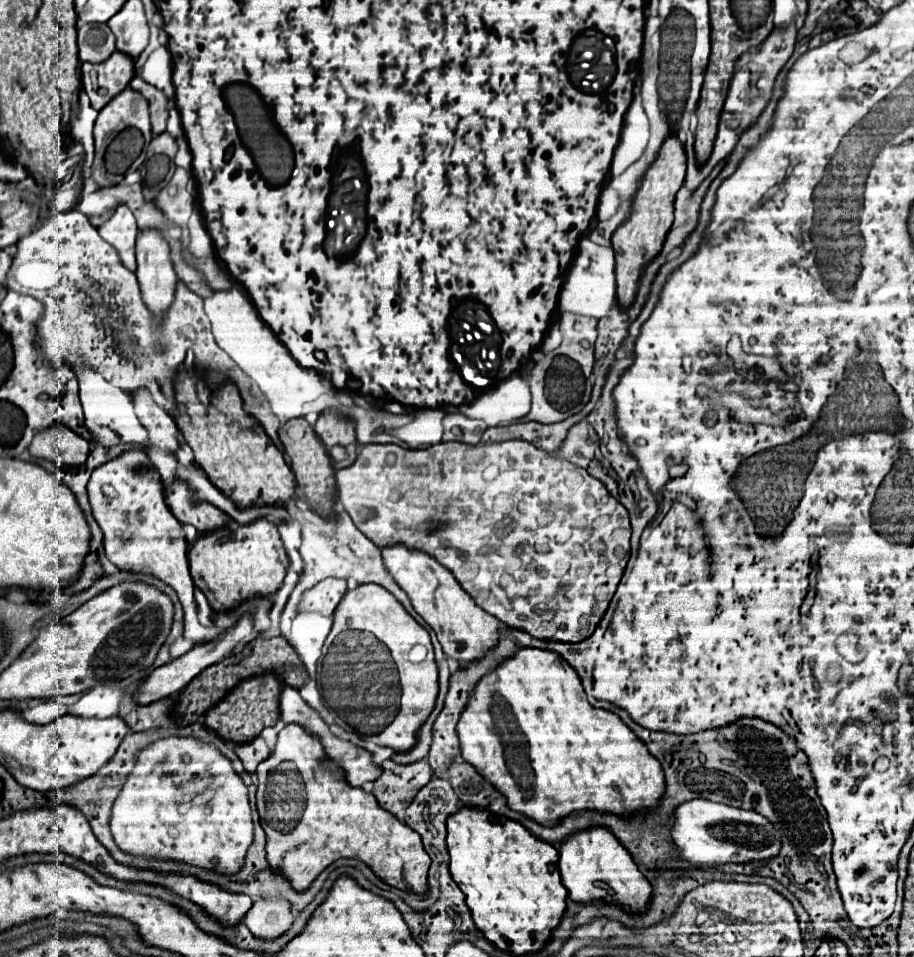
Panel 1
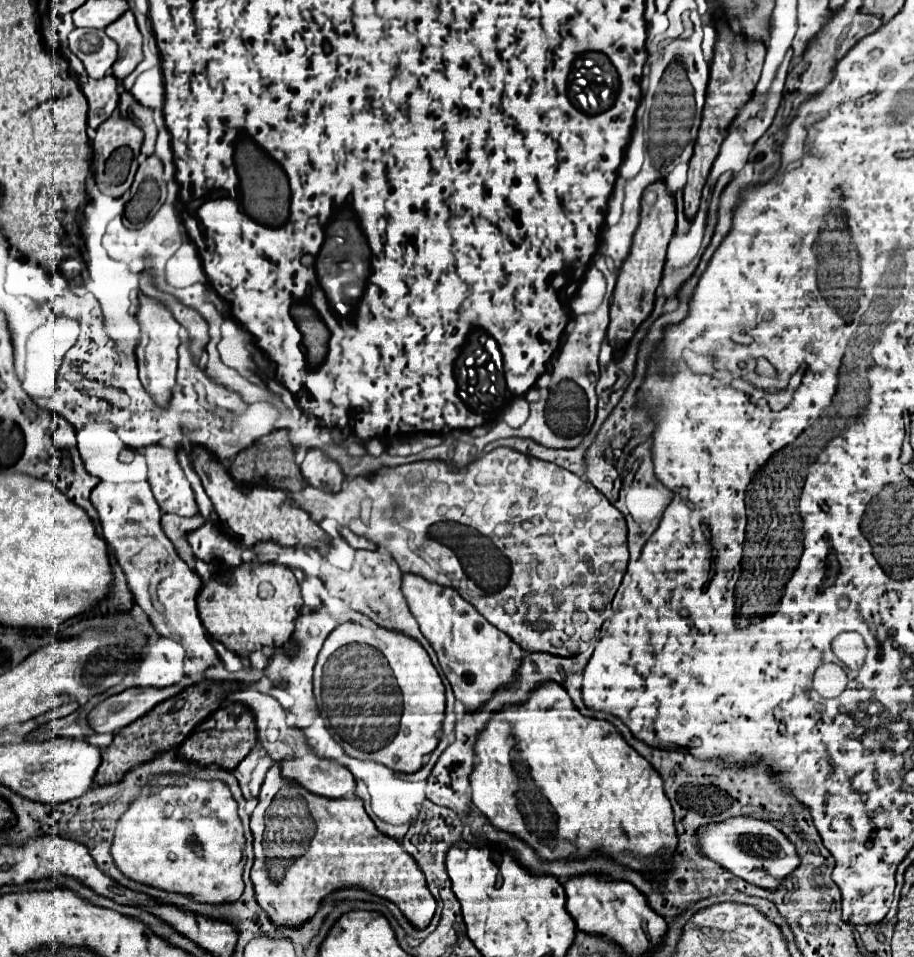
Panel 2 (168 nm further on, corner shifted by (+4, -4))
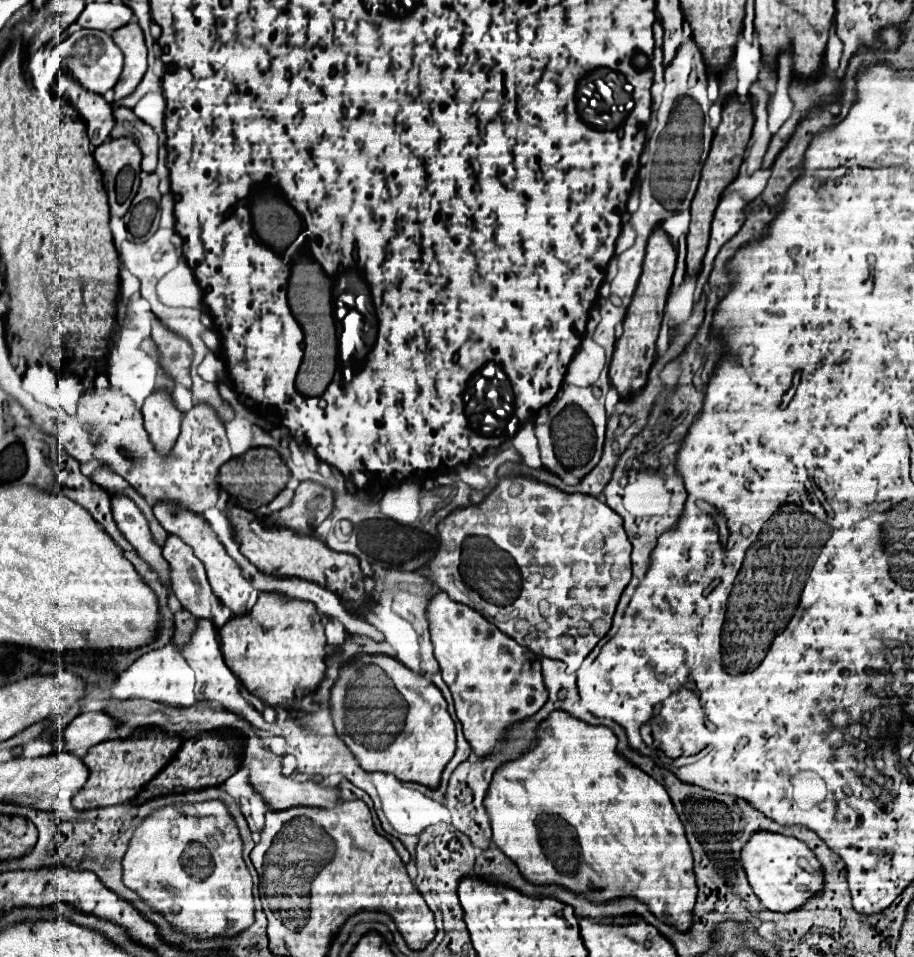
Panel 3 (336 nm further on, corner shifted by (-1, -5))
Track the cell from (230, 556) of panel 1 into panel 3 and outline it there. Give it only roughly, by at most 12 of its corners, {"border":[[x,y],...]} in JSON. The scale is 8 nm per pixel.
{"border":[[261,592],[219,628],[225,664],[269,706],[325,672],[315,604]]}

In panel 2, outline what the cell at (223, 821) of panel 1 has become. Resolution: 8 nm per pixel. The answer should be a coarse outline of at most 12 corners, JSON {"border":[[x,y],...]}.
{"border":[[154,777],[116,827],[132,881],[198,903],[244,891],[222,781]]}

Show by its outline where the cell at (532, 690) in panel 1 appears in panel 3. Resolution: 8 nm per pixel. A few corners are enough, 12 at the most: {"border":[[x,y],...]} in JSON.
{"border":[[563,710],[485,794],[533,884],[691,928],[663,784]]}

